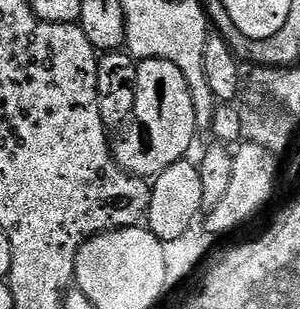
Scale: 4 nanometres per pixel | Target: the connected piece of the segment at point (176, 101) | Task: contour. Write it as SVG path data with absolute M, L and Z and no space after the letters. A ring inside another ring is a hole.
M144 60L138 64L132 120L146 132L122 130L112 140L114 161L126 172L131 172L133 176L153 178L189 153L186 151L193 146L194 132L199 131L199 126L196 110L192 110L192 94L188 90L188 82L184 74L172 66L172 62Z

